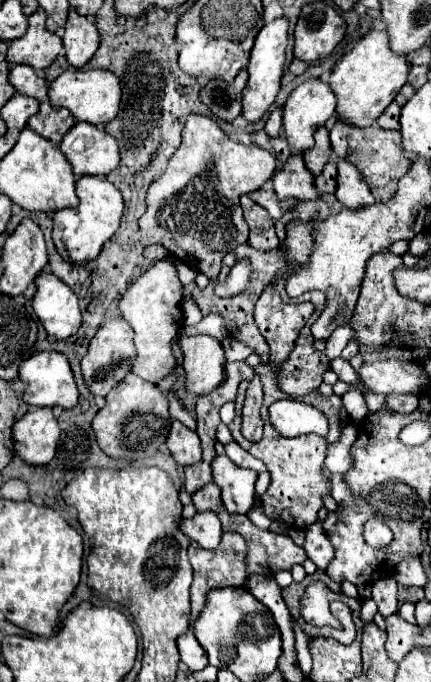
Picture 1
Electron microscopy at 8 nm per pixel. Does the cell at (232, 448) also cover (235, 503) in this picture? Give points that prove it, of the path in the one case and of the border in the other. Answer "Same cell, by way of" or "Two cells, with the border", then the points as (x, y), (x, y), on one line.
Two cells, with the border (225, 455), (236, 466), (253, 470), (259, 474)

